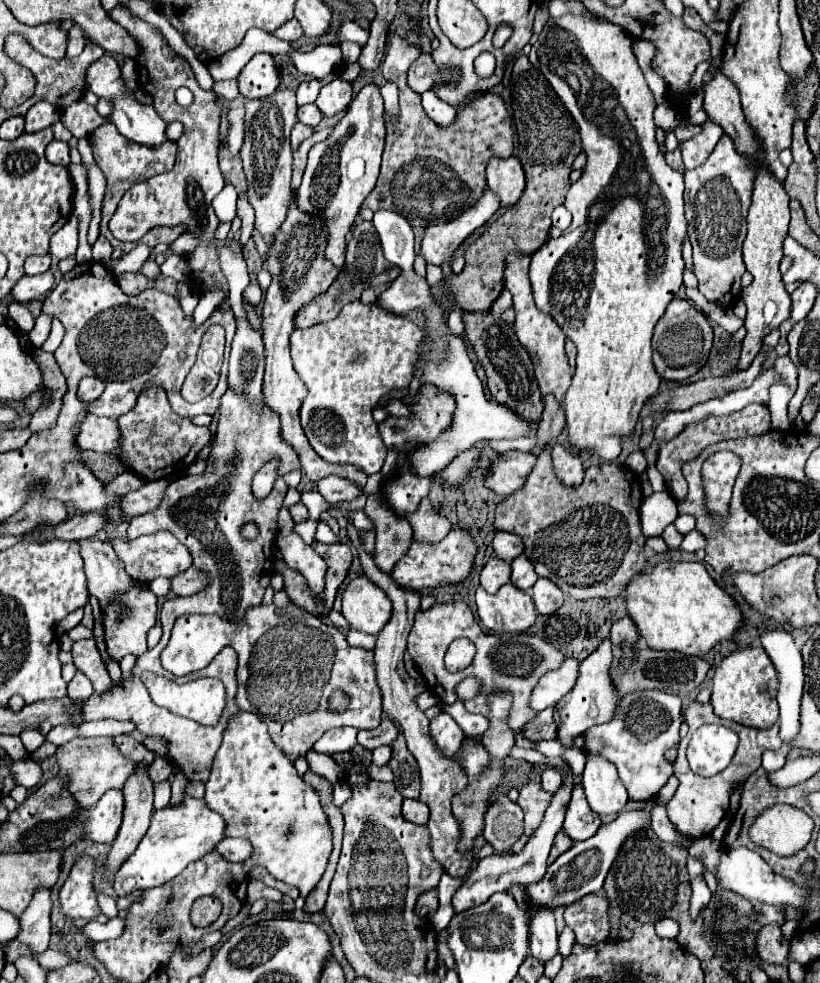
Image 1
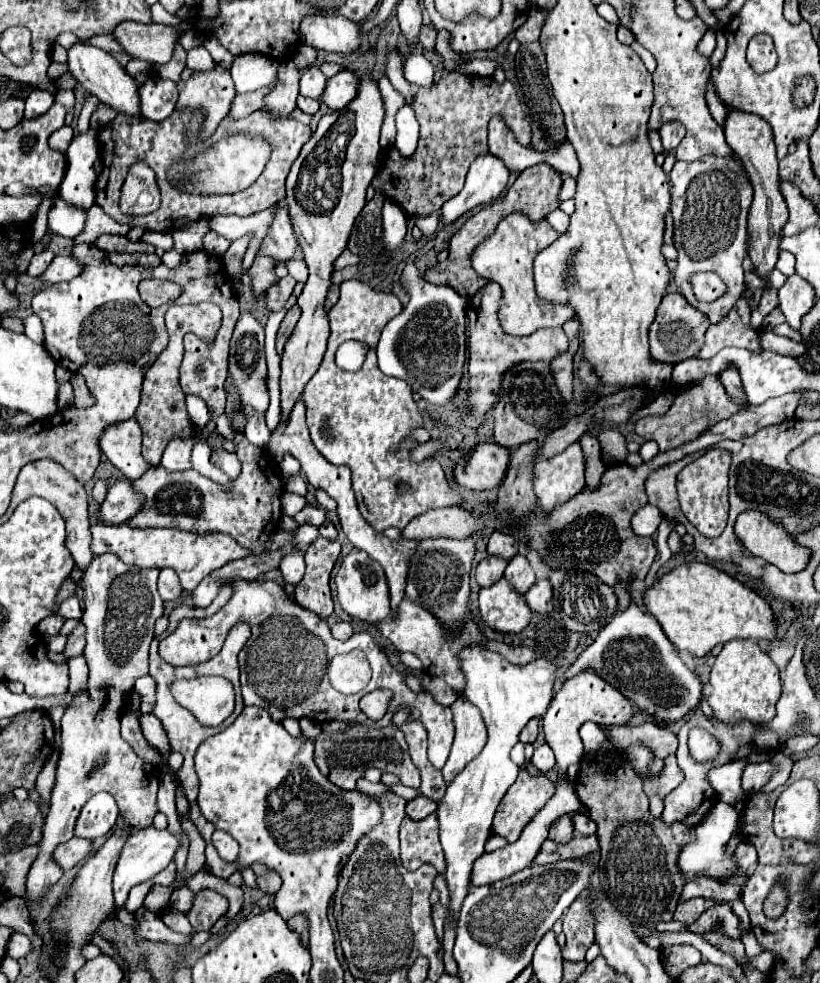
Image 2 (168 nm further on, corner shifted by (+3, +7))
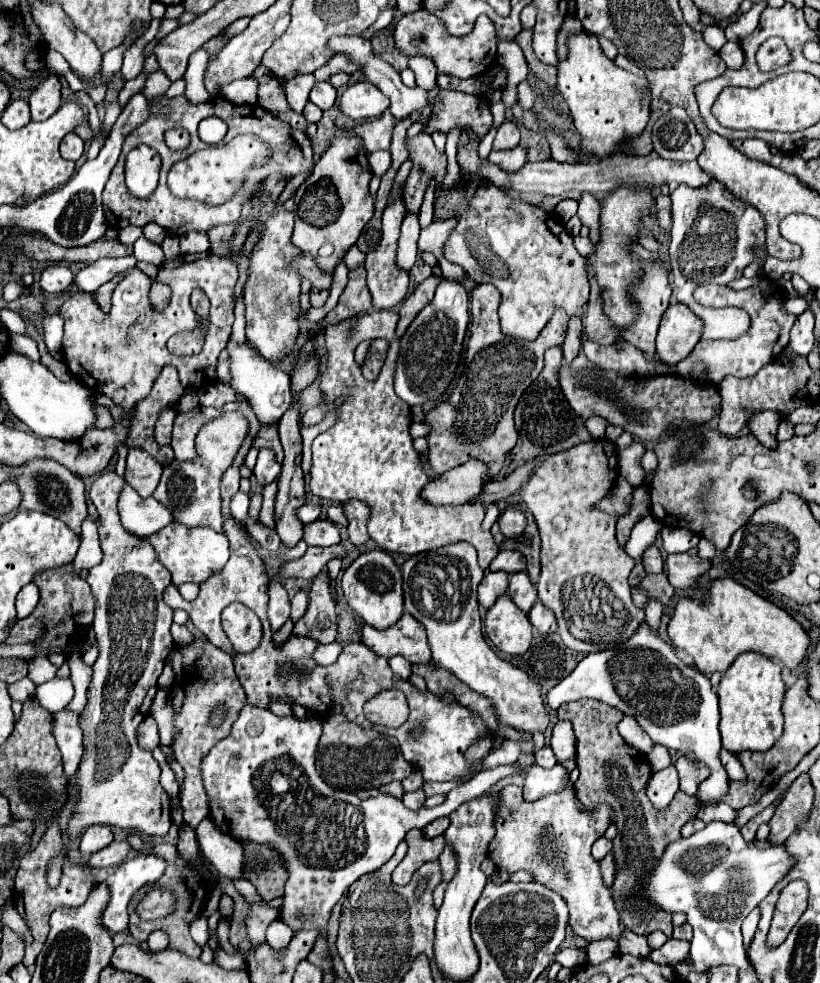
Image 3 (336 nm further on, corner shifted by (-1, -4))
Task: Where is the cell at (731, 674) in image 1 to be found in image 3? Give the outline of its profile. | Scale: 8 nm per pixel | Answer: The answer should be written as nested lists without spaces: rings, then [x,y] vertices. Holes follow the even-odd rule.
[[[745,652],[737,656],[731,668],[725,672],[717,696],[721,708],[721,742],[733,754],[743,750],[767,750],[779,736],[783,736],[783,694],[785,684],[781,680],[781,666],[771,662],[767,656]]]

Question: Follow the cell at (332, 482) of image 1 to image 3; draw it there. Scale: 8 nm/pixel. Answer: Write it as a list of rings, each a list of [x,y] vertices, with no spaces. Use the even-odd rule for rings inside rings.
[[[333,504],[329,510],[327,510],[327,516],[331,522],[335,522],[337,526],[347,526],[347,518],[345,518],[345,512],[343,512],[343,506],[341,504]]]

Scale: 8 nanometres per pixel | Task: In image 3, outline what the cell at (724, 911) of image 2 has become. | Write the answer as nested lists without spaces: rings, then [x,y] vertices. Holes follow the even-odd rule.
[[[667,940],[661,948],[653,950],[651,952],[651,960],[653,962],[659,962],[659,964],[669,964],[669,966],[675,966],[679,962],[683,962],[683,958],[689,954],[689,944],[683,942],[683,940]]]

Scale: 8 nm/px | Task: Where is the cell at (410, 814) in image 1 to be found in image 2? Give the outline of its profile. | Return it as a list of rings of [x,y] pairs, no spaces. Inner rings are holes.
[[[417,795],[415,799],[407,801],[405,813],[407,813],[409,819],[413,819],[413,821],[421,821],[421,819],[425,819],[427,815],[431,815],[435,809],[437,809],[437,807],[435,807],[435,801],[431,801],[431,799],[423,797],[423,795]]]

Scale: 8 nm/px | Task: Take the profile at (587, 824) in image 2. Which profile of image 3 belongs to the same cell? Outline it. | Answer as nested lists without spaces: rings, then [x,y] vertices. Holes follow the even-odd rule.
[[[607,838],[597,840],[597,842],[593,844],[593,858],[595,858],[597,862],[601,862],[601,860],[611,852],[611,848],[613,848],[613,842],[611,842],[611,840],[607,840]]]

